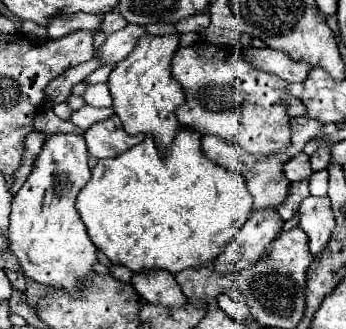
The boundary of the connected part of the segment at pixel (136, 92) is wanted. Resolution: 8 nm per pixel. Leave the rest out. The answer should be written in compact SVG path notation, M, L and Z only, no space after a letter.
M161 35L161 37L141 37L137 47L129 57L117 63L109 77L109 89L113 95L113 109L119 115L123 129L129 135L151 135L161 157L167 157L169 147L183 127L177 121L175 109L185 103L185 93L181 85L171 77L171 57L179 47L179 35Z

